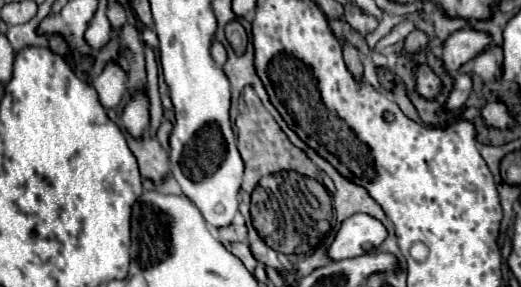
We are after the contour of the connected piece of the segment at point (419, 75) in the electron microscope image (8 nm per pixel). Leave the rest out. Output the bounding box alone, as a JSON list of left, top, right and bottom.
[414,64,442,100]

